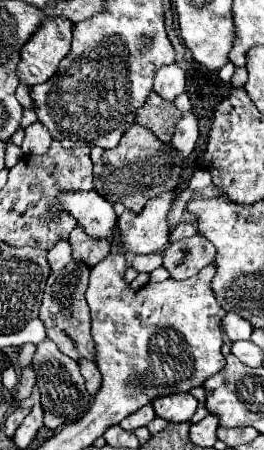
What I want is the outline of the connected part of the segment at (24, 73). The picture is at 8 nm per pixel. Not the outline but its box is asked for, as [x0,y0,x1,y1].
[17,17,73,87]

